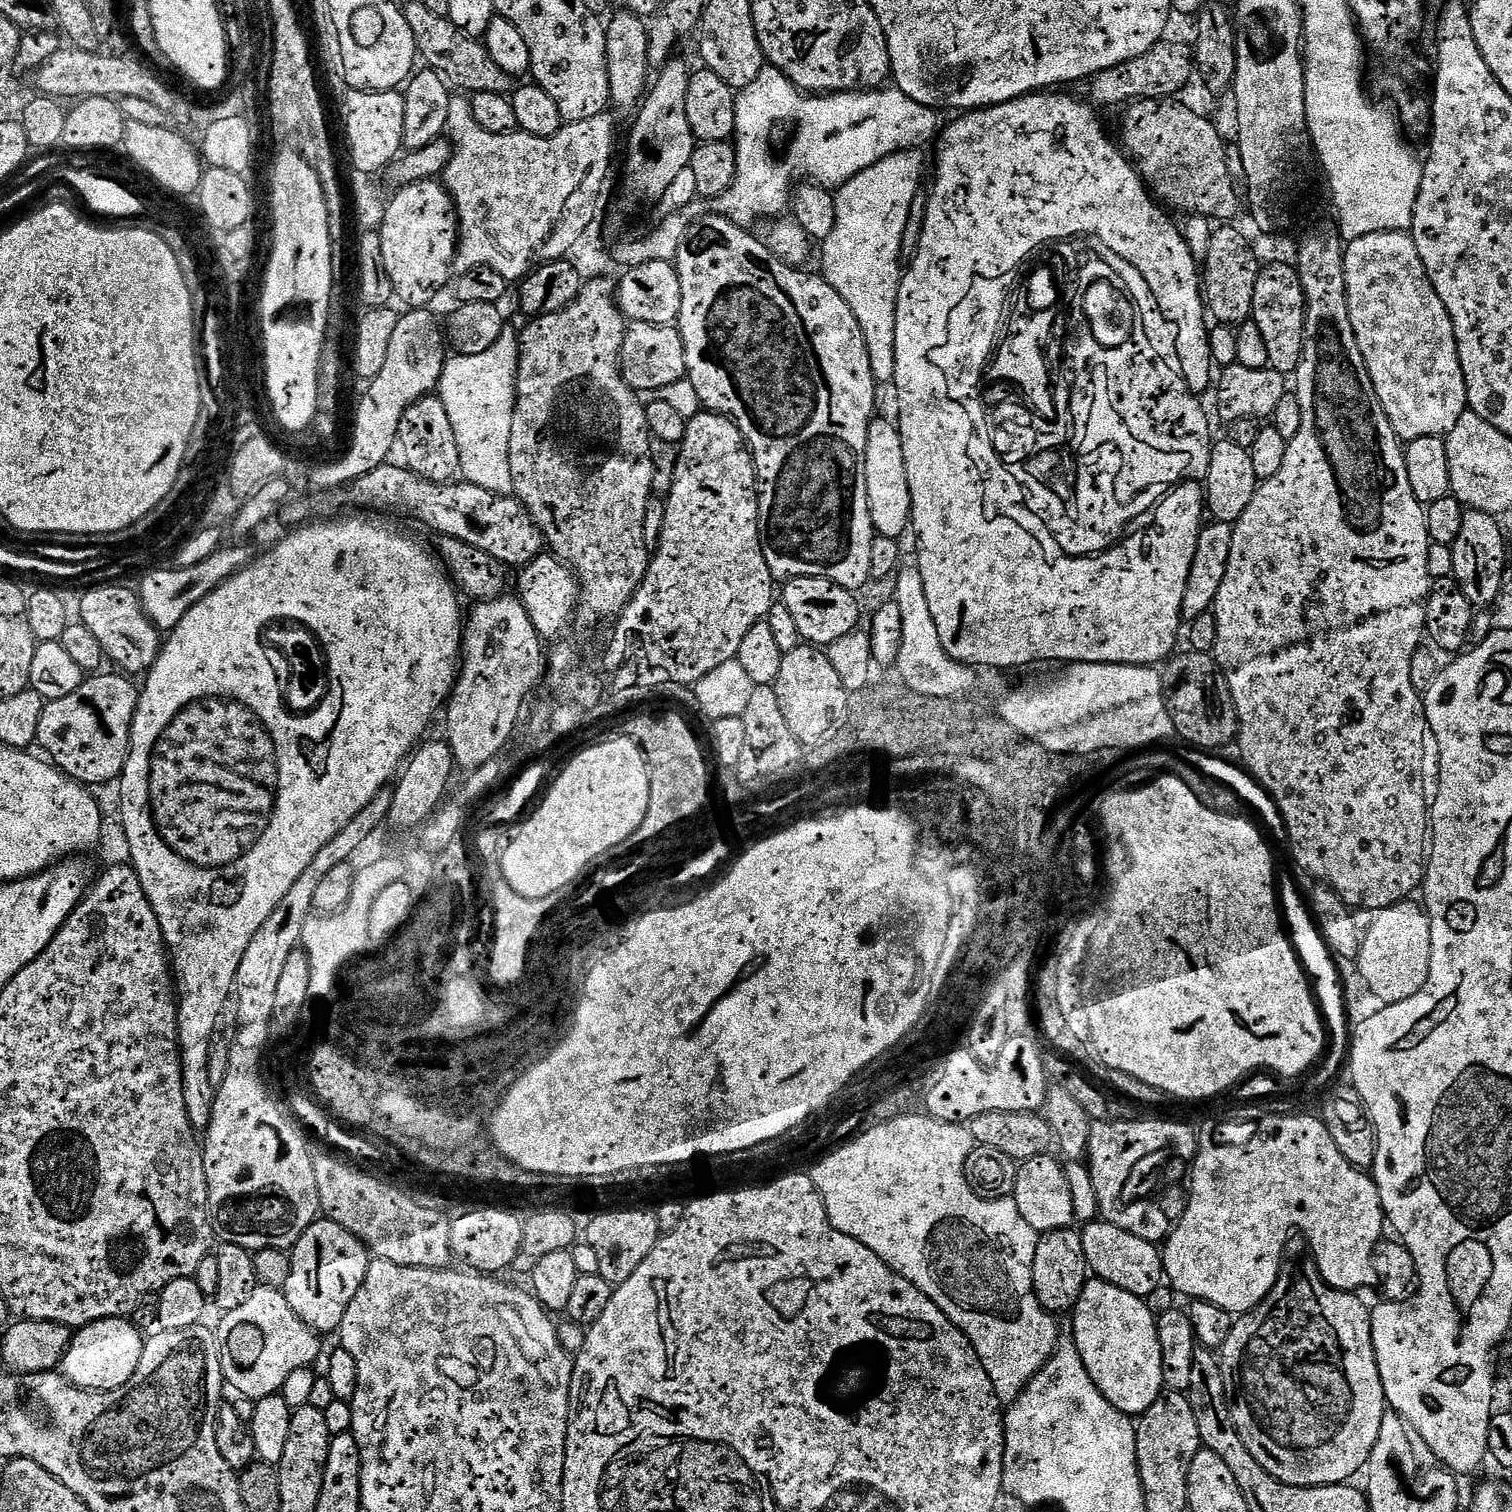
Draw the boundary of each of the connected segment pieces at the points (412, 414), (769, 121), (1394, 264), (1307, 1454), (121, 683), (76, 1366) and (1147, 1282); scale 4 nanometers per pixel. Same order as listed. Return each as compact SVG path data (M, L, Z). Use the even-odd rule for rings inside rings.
M439 395L424 396L406 414L402 414L402 422L398 426L398 448L404 451L403 463L424 480L435 484L446 484L457 479L460 471L458 458L458 438L454 438L454 426L450 426L450 416L446 414L446 406L442 406Z
M771 66L764 67L758 78L750 82L750 86L739 89L735 99L736 173L734 182L716 197L714 207L719 215L741 226L753 226L759 220L783 217L790 208L794 191L792 180L805 180L835 190L850 182L854 174L862 174L862 170L882 162L882 158L923 149L923 144L931 145L942 128L941 113L937 109L922 106L922 102L914 102L914 98L902 94L895 86L885 86L879 90L805 94Z
M1379 232L1347 241L1344 277L1350 326L1354 326L1358 350L1362 350L1370 382L1374 382L1374 394L1378 394L1378 402L1382 402L1390 426L1404 442L1427 436L1447 437L1448 432L1458 426L1458 418L1469 411L1466 382L1458 358L1452 319L1426 274L1426 266L1411 235L1408 232Z
M1320 1275L1312 1276L1310 1284L1302 1284L1300 1290L1294 1290L1284 1296L1284 1290L1271 1292L1260 1304L1260 1307L1251 1313L1252 1333L1244 1344L1244 1349L1236 1356L1236 1365L1232 1372L1236 1377L1231 1377L1230 1403L1234 1426L1238 1426L1238 1434L1242 1442L1246 1442L1246 1450L1254 1454L1254 1458L1274 1478L1283 1484L1298 1486L1299 1488L1325 1488L1331 1484L1347 1484L1353 1478L1365 1471L1368 1459L1372 1456L1378 1436L1382 1430L1382 1418L1386 1411L1384 1387L1376 1361L1376 1351L1372 1341L1372 1314L1369 1305L1360 1301L1359 1295L1351 1292L1338 1291L1331 1288L1320 1279Z
M89 675L74 694L47 701L42 718L38 718L39 751L65 776L85 786L119 781L124 772L128 744L132 741L132 719L140 694L127 675L115 675Z
M109 1318L107 1320L95 1320L92 1324L85 1324L73 1335L63 1360L60 1361L59 1371L74 1386L85 1388L91 1392L109 1392L118 1390L134 1378L134 1370L138 1370L138 1362L142 1362L145 1337L131 1324L128 1318Z
M1108 1221L1098 1222L1086 1225L1080 1232L1082 1250L1086 1254L1086 1262L1093 1277L1145 1298L1163 1285L1163 1255L1155 1243Z

